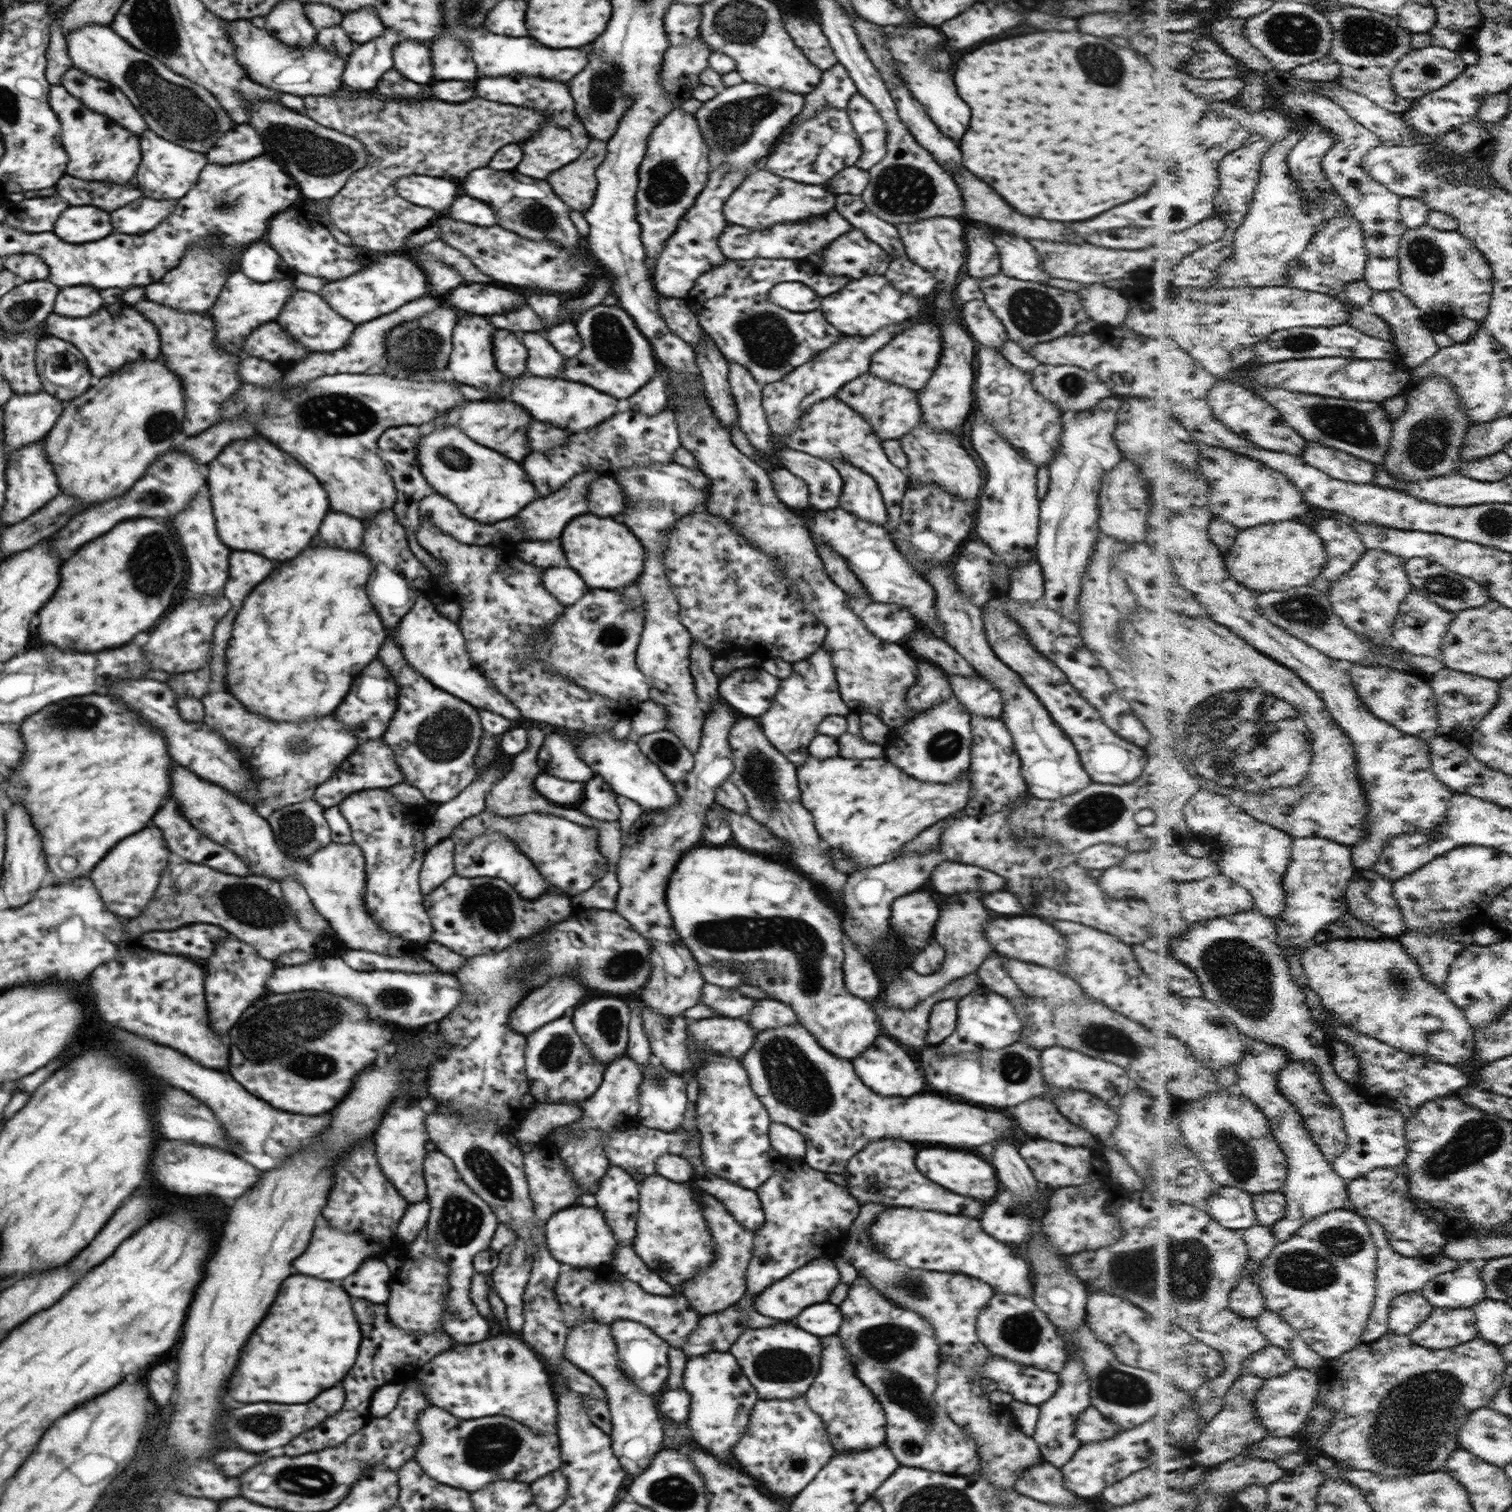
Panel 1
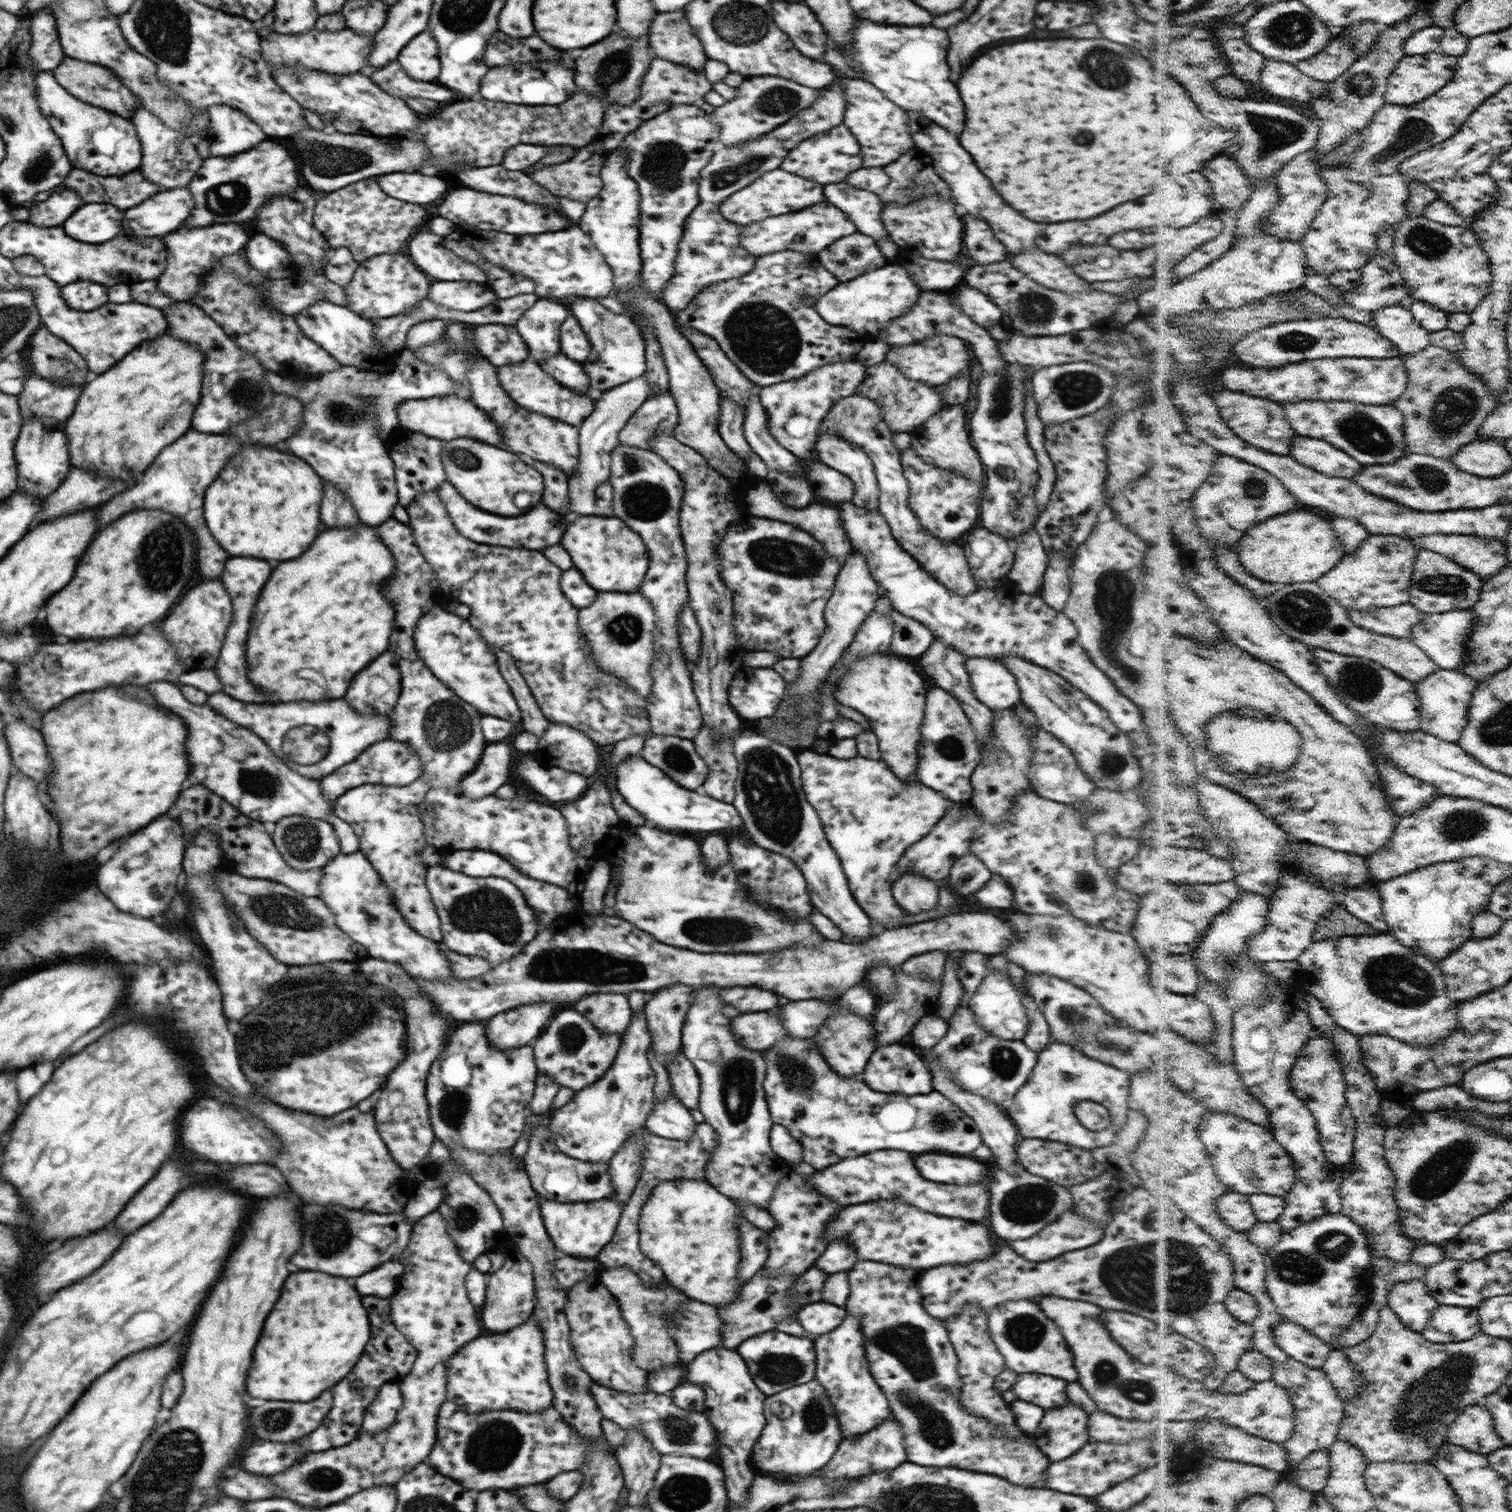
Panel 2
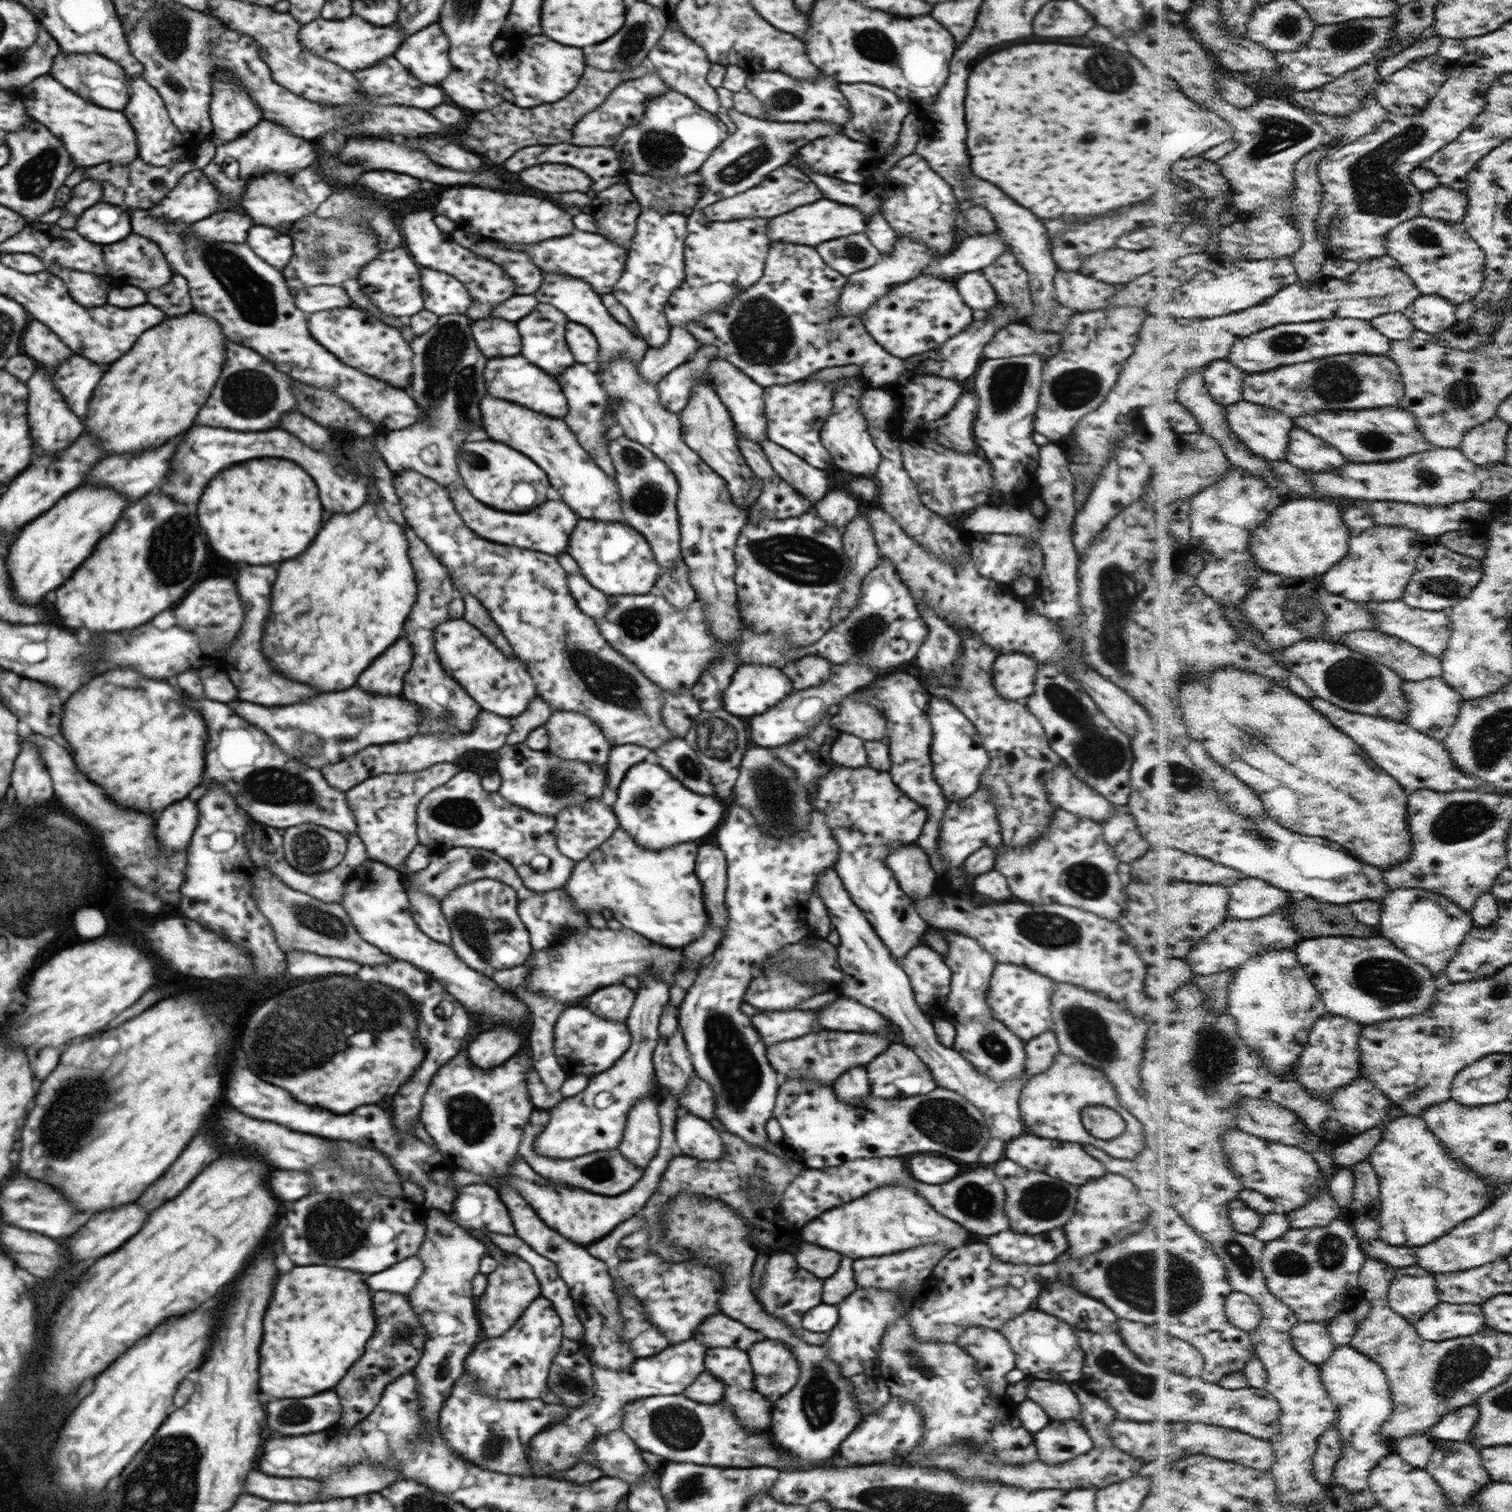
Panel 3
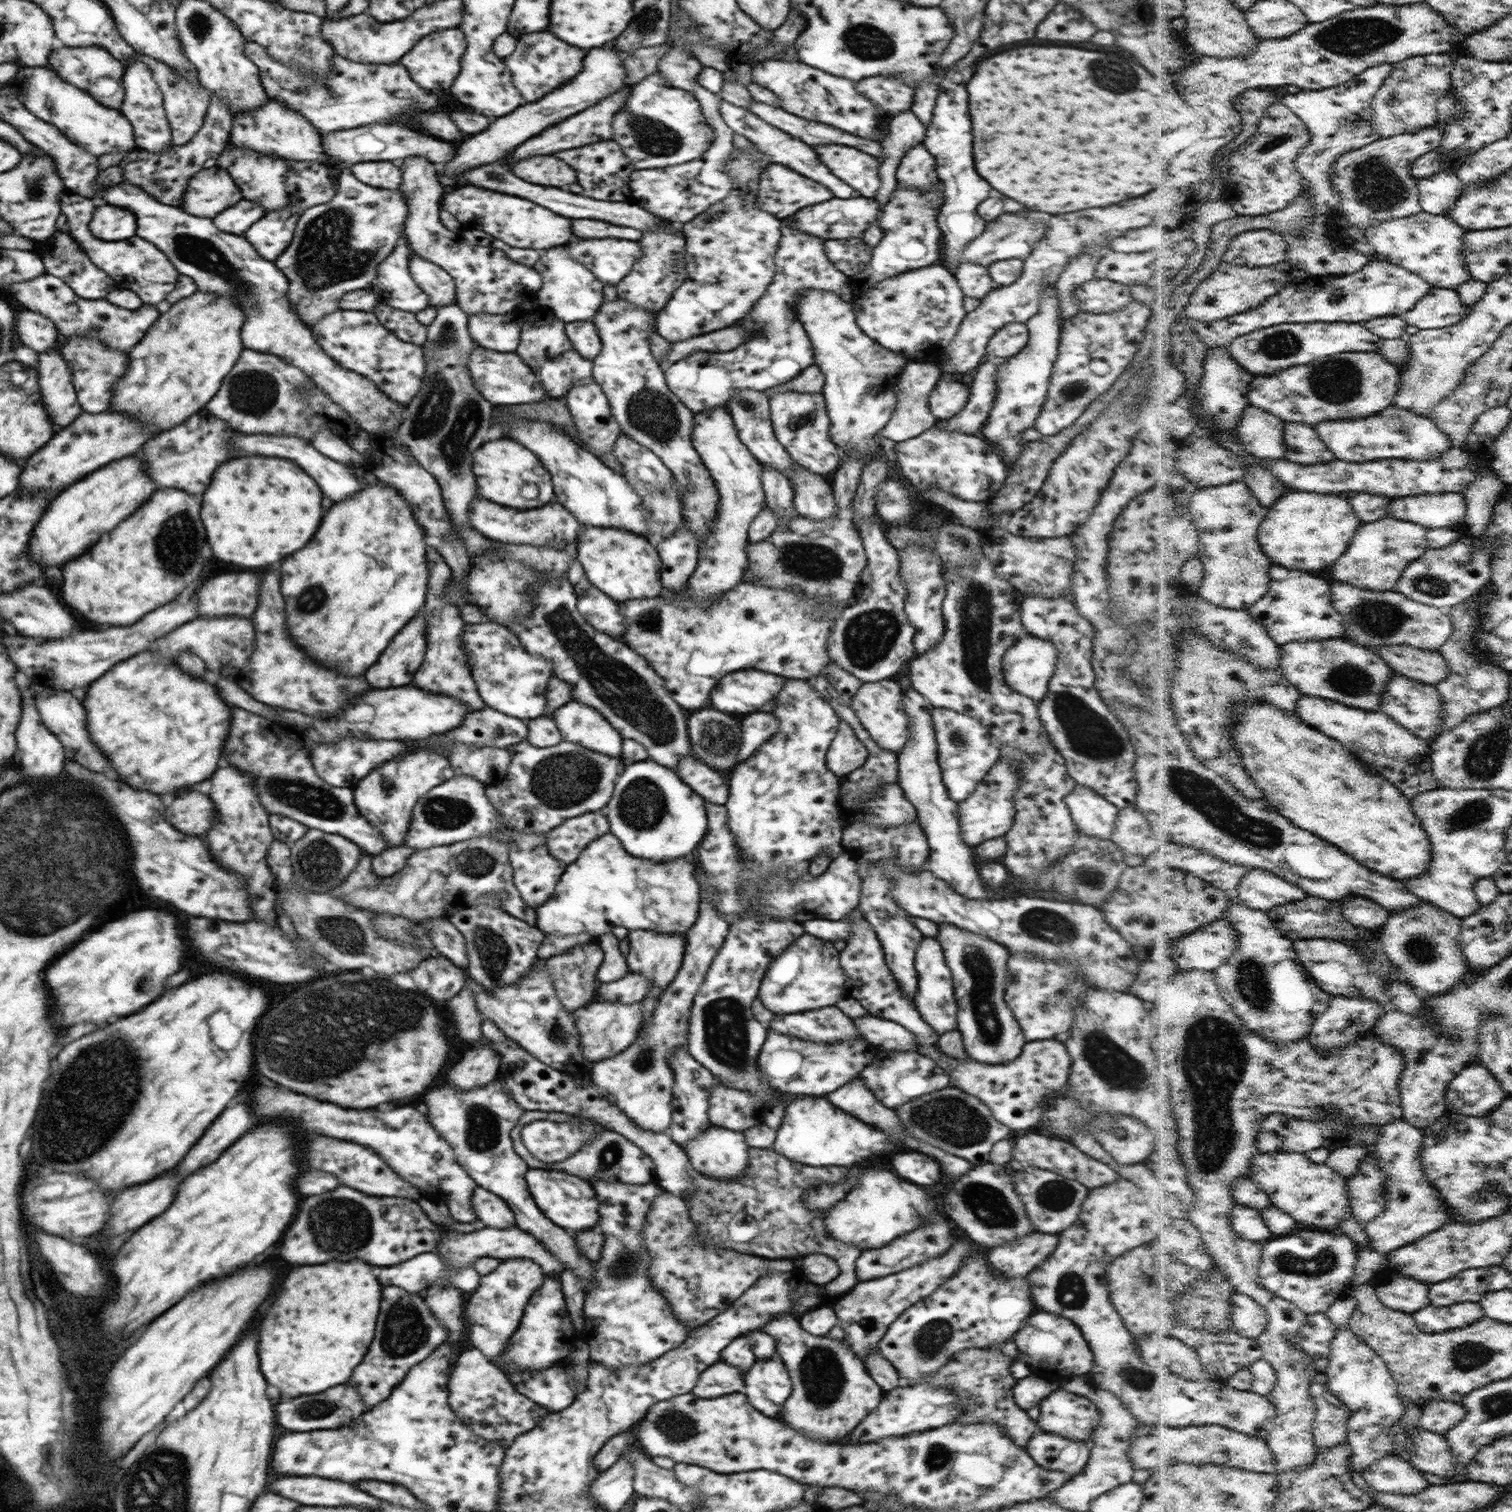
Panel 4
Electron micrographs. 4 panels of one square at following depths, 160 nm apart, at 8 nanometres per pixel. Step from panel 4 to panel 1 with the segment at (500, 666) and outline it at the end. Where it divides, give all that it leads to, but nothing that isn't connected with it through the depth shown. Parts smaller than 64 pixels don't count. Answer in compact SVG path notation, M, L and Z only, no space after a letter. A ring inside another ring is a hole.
M427 596L418 598L412 610L400 619L400 626L396 626L394 638L396 642L400 642L402 654L408 665L412 666L420 676L427 678L436 688L469 702L477 709L489 710L511 721L520 718L520 712L516 706L512 706L512 701L502 696L491 680L488 680L480 672L480 668L472 663L460 626L439 615Z

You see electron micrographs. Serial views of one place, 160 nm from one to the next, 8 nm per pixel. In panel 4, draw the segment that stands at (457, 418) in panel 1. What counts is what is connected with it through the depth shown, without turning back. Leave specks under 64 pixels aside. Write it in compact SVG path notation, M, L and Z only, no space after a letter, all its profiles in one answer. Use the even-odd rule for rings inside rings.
M112 186L110 190L102 190L100 196L104 196L104 200L112 206L130 210L138 222L136 234L158 246L181 275L194 280L198 292L210 292L220 296L227 294L244 309L241 339L246 349L279 356L299 368L369 434L391 432L401 424L406 406L388 399L374 382L340 366L321 349L311 329L291 307L287 295L288 278L274 262L258 255L252 243L242 238L243 235L218 230L212 224L212 218L190 216L176 206L164 206L162 202L142 192L138 186Z

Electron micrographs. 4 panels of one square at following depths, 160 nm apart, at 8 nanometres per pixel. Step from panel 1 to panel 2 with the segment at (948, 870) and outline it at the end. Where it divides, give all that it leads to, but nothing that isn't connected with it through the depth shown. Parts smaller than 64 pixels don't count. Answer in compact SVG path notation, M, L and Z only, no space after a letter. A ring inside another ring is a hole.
M974 854L961 856L954 862L948 876L948 886L955 896L972 894L984 887L993 874L986 865Z

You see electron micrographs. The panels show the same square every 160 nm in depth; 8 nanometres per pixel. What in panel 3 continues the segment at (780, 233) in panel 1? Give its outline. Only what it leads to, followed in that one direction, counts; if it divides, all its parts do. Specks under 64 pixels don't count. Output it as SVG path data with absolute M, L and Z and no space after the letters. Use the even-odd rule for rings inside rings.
M816 200L814 204L806 204L796 208L794 212L782 214L780 218L767 219L767 237L770 244L772 242L800 242L806 246L818 246L820 242L832 240L832 238L840 238L848 236L848 234L858 234L858 232L865 232L868 220L864 220L865 216L850 206L842 206L830 200ZM830 230L834 234L830 234Z

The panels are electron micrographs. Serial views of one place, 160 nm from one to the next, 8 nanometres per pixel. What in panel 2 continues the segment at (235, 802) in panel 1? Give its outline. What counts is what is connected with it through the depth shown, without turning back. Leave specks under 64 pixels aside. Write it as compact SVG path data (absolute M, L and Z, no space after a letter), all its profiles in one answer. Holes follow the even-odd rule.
M359 850L337 854L322 869L324 876L319 882L318 897L327 904L340 930L354 942L364 945L370 957L395 962L414 978L438 981L458 979L451 973L449 962L440 950L440 942L420 936L405 923L401 911L393 902L390 889Z

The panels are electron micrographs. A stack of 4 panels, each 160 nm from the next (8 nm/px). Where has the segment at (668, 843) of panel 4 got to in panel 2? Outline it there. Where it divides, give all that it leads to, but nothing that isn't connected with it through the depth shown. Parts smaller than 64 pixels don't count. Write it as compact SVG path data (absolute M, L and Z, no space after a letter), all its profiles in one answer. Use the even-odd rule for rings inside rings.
M641 755L628 756L617 764L616 773L617 791L624 797L624 800L632 806L640 816L644 817L648 826L652 826L658 830L670 834L682 834L682 836L692 836L692 832L741 832L745 830L744 819L740 813L734 808L733 803L720 802L703 791L693 791L680 786L674 782L663 770L652 766L646 762Z

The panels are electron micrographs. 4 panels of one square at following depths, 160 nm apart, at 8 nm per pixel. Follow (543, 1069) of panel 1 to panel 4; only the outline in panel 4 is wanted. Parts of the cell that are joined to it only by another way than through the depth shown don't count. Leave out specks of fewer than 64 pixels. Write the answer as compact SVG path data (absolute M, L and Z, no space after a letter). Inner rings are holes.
M597 1000L573 1010L582 1056L594 1064L628 1049L637 1039L641 1028L643 1021L641 1004L642 1002L624 1004Z

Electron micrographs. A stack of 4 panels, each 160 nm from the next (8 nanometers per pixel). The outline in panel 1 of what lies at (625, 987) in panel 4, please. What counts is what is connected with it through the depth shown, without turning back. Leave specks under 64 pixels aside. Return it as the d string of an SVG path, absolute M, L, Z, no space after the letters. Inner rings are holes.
M602 995L580 1005L580 1007L576 1006L570 1017L582 1042L598 1062L608 1065L625 1054L629 1039L629 1020L631 1019L628 999Z

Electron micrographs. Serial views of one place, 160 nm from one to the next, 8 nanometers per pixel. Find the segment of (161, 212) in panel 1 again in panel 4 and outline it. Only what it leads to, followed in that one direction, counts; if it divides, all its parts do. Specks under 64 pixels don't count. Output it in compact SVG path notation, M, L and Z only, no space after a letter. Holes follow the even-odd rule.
M215 165L194 173L186 186L182 200L184 212L213 219L222 210L240 202L242 194L228 171Z

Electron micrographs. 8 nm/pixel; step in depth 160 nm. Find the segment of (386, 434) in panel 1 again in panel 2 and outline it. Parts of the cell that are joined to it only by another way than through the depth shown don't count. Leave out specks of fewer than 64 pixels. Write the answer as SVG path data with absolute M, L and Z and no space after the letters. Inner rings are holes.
M396 425L384 443L395 464L396 490L399 504L404 508L411 504L422 490L435 490L446 481L446 473L441 461L443 449L440 445L441 440Z

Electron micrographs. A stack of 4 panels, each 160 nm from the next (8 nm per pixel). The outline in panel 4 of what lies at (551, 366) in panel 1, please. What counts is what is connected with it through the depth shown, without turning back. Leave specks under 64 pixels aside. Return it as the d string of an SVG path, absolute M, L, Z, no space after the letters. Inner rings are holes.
M586 379L581 383L576 383L566 394L565 399L579 442L589 446L589 450L595 452L595 454L611 452L616 439L622 432L620 425L612 416L608 399L601 386L594 379Z

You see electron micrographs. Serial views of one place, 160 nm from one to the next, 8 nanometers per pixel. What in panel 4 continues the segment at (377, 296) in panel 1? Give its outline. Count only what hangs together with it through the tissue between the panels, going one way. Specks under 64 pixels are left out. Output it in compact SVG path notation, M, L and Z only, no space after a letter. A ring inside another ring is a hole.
M402 242L396 245L392 254L377 266L377 277L369 284L368 288L377 291L382 303L404 312L416 314L420 310L427 309L431 304L429 296L414 282L410 274L409 262L412 254L412 250L407 243Z

